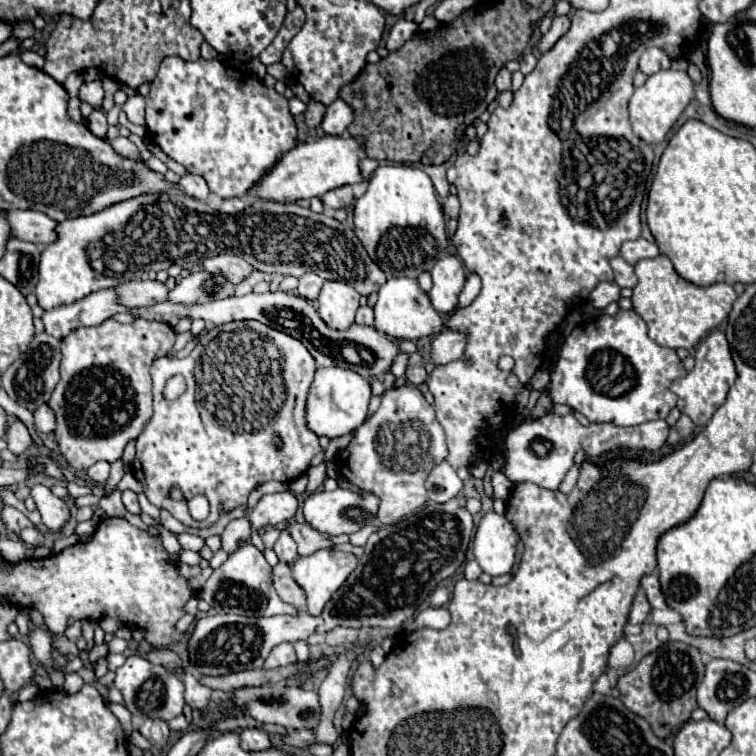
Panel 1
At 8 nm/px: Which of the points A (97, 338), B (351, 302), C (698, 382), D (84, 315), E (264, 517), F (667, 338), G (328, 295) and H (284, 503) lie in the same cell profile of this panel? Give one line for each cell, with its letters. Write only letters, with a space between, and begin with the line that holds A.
A
B G
C
D
E H
F

